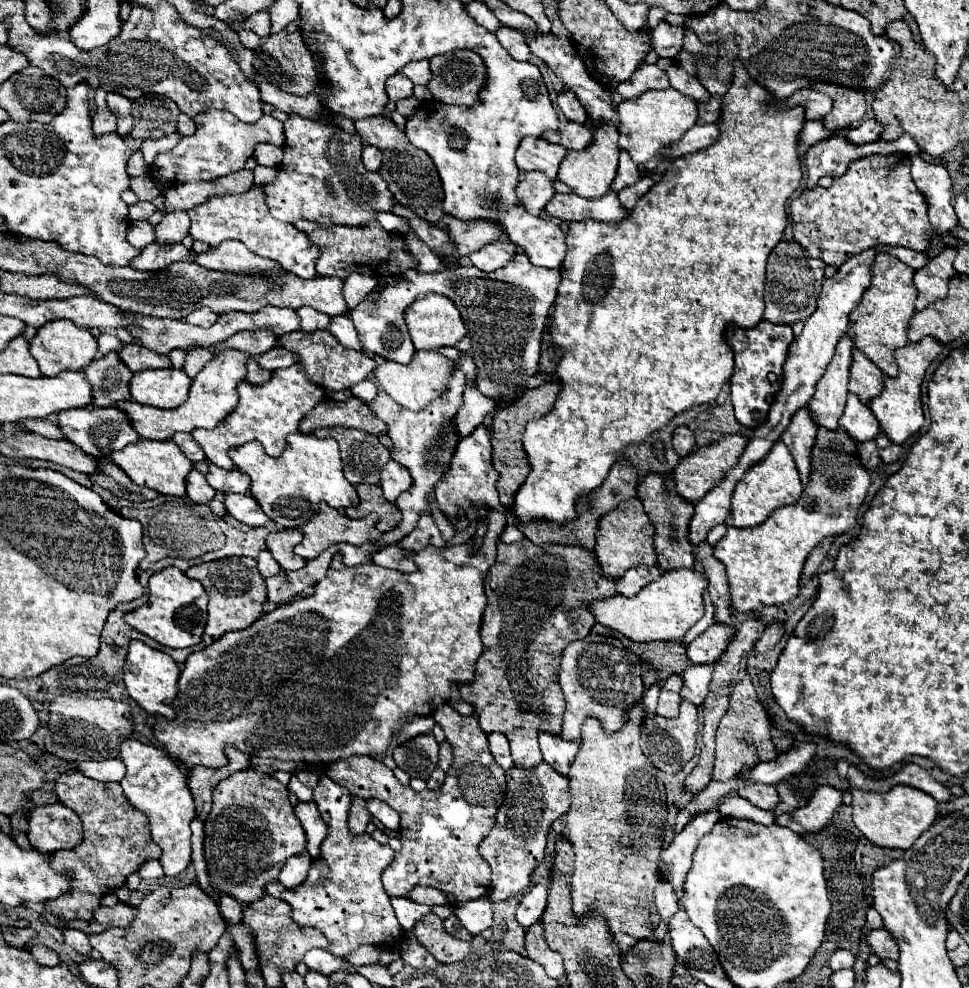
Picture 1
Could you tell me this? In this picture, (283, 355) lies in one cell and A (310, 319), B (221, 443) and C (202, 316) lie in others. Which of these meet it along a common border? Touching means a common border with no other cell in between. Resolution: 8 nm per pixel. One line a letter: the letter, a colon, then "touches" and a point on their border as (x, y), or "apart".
A: apart
B: touches (285, 367)
C: apart

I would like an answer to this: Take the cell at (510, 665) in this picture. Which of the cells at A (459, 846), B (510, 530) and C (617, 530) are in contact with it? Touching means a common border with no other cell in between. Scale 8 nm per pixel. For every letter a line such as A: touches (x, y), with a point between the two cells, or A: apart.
A: touches (479, 725)
B: touches (510, 543)
C: touches (601, 567)

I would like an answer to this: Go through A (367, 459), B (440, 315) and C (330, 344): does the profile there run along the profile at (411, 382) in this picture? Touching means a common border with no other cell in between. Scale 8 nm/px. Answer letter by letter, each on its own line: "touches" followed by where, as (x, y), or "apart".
A: apart
B: touches (427, 349)
C: touches (374, 368)

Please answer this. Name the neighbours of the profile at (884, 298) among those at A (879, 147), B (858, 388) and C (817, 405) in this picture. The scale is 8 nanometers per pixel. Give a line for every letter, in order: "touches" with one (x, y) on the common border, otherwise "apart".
A: apart
B: touches (869, 359)
C: touches (852, 339)

